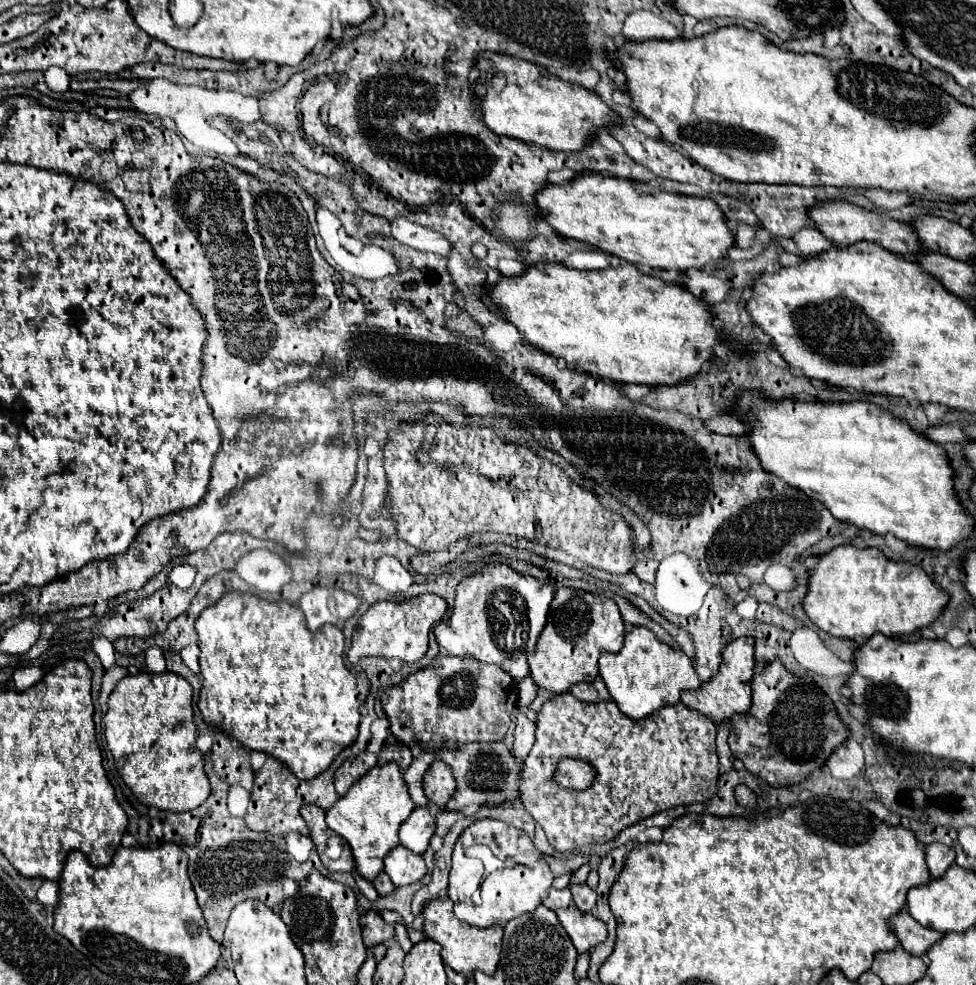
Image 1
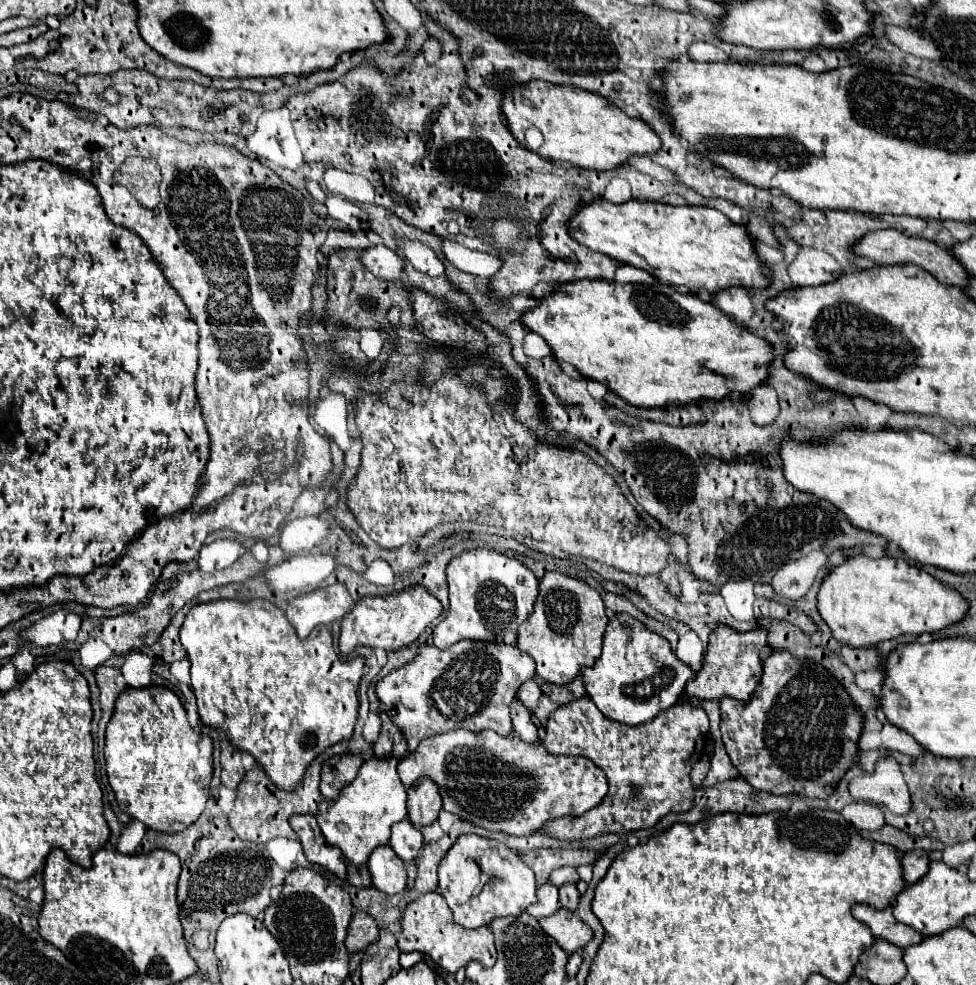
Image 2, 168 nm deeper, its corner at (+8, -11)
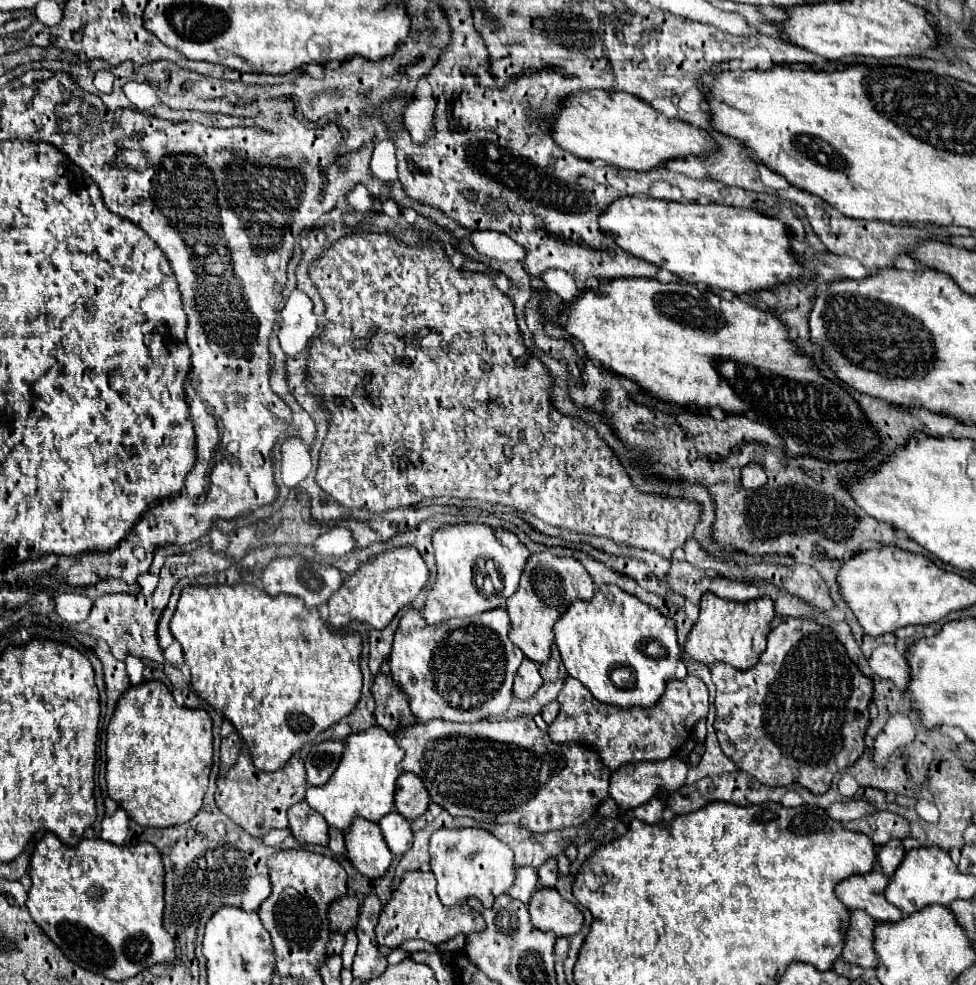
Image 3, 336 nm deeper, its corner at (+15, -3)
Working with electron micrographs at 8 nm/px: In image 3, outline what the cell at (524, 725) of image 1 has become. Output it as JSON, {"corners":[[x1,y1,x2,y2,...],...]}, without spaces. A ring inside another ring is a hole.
{"corners":[[523,660,521,668,515,674,515,682,513,682,513,696,517,700,529,700,529,696,533,696,533,692,537,692,537,688,543,684,543,678,537,670,537,664,531,660]]}

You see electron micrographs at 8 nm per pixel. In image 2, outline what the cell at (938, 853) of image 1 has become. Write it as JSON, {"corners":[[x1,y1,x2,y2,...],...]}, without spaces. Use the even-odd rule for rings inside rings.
{"corners":[[912,850,912,852,906,852,902,856,902,868,904,868,904,882,906,884,914,884,918,882,926,872,928,872,928,856,926,852,920,852,920,850]]}

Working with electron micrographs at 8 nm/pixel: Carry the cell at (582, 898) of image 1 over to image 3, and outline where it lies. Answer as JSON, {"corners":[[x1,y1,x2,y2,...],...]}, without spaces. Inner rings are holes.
{"corners":[[547,860,539,870,539,884,543,888,555,888,557,880,559,880,559,870,557,870,557,860]]}

